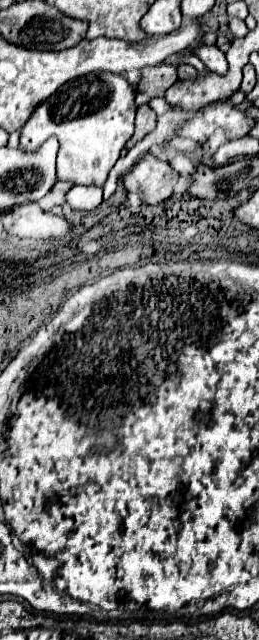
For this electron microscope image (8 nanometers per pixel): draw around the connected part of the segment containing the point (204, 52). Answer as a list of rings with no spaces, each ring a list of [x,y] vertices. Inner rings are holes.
[[[199,44],[199,46],[193,46],[193,52],[195,52],[195,56],[201,58],[201,62],[203,62],[211,72],[217,72],[217,74],[225,74],[225,72],[227,72],[225,54],[223,54],[217,46]]]

